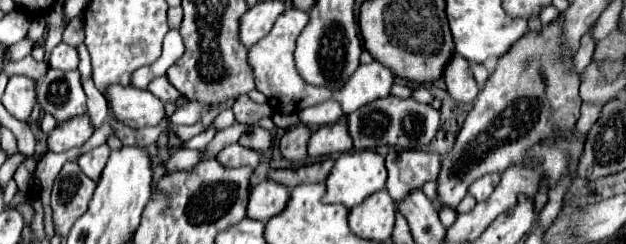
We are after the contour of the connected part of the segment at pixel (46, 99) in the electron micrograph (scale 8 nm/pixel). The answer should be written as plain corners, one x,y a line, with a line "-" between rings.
50,69
38,85
38,103
50,113
58,125
86,113
86,95
80,85
78,71

